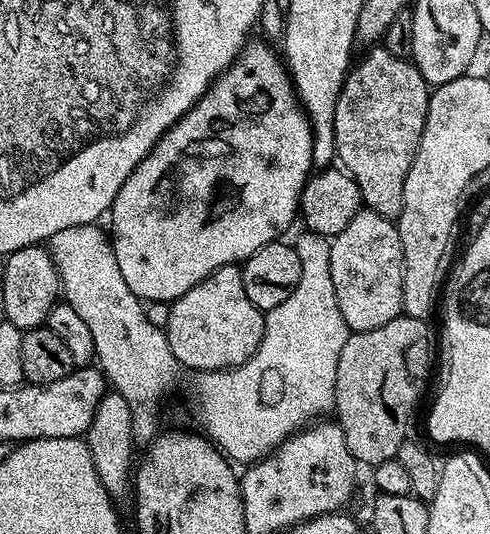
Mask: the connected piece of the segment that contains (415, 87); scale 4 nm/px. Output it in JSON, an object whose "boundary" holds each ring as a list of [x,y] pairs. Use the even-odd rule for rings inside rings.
{"boundary":[[[371,47],[363,58],[354,62],[353,68],[343,80],[341,95],[335,108],[335,138],[338,164],[354,179],[363,196],[363,205],[377,215],[398,219],[405,203],[405,175],[413,167],[417,147],[427,118],[431,93],[427,80],[417,71],[415,62],[393,55],[382,47]]]}

